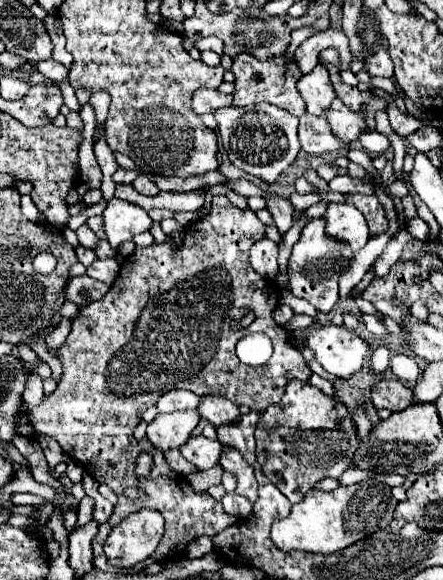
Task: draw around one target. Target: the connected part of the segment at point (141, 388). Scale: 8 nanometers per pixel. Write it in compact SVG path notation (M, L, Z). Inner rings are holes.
M216 195L216 197L214 197L214 207L210 209L210 213L204 215L198 223L190 225L190 229L184 231L184 243L182 243L182 247L180 247L178 251L172 251L172 245L174 245L174 239L172 239L172 237L166 237L164 243L152 243L150 247L138 247L138 249L134 249L134 253L122 263L122 269L120 269L116 281L112 283L110 291L108 291L100 301L94 301L94 303L82 307L80 313L78 313L78 317L74 319L74 323L72 323L72 331L70 331L66 343L64 343L62 349L60 349L60 357L58 357L58 359L60 359L60 363L62 363L62 371L64 371L64 375L62 375L62 381L58 383L56 391L54 391L52 395L44 397L44 401L42 401L40 407L28 407L28 405L22 403L22 407L20 407L20 417L18 417L18 429L16 429L20 435L36 437L36 435L44 433L44 435L54 437L54 439L62 445L64 453L72 455L76 461L80 461L82 465L86 465L84 469L86 469L86 471L88 471L98 483L106 483L106 485L118 495L118 503L114 505L114 513L112 513L112 517L110 517L104 525L100 525L98 537L92 541L92 549L102 549L102 545L104 545L104 541L106 541L106 537L108 537L108 533L110 533L110 531L104 531L104 529L110 529L112 525L116 525L116 521L120 521L122 515L128 515L128 513L132 513L132 511L141 508L156 509L156 511L160 511L162 517L166 519L166 533L164 533L164 537L162 537L162 543L158 545L158 553L160 553L160 561L162 561L162 563L164 563L164 561L172 561L172 559L180 559L180 557L184 555L188 543L194 541L196 537L200 537L200 535L208 535L208 537L212 537L212 535L220 533L222 529L226 529L228 525L232 525L232 523L236 521L236 517L226 515L224 509L222 509L222 505L216 503L208 493L196 493L196 491L188 485L188 479L186 479L186 477L174 473L174 471L170 469L170 465L166 463L164 453L152 446L147 438L137 441L132 437L132 433L134 433L134 427L140 423L142 413L144 413L148 407L152 407L152 405L158 401L158 397L160 397L162 393L172 391L172 389L186 389L186 391L192 391L192 393L196 393L196 395L216 395L216 397L226 397L226 399L230 399L230 401L236 403L236 405L248 405L252 411L264 411L268 405L278 403L278 401L282 399L288 381L292 381L292 379L308 381L308 377L310 377L310 369L308 369L308 365L306 365L302 353L292 345L292 341L290 341L290 337L288 337L288 331L286 331L284 327L280 327L280 325L272 319L272 311L278 307L280 287L278 287L276 283L270 283L268 279L260 277L258 273L254 273L254 269L252 269L252 265L250 265L248 251L250 251L250 247L252 247L256 241L260 241L260 239L264 237L264 233L266 233L266 227L264 227L264 223L256 217L254 211L242 211L242 209L238 209L236 205L232 205L226 197ZM244 309L254 309L254 313L256 313L254 327L248 327L248 329L242 329L242 331L230 331L230 321L232 321L232 319L240 319L242 313L244 313ZM258 331L264 333L264 335L268 335L268 337L272 339L274 353L272 353L268 365L264 365L264 367L248 367L248 365L240 363L240 359L238 359L238 355L236 355L236 343L238 343L244 335L248 335L248 333L258 333ZM140 451L147 451L154 455L154 469L152 469L152 473L150 473L150 482L145 483L147 497L137 502L128 501L128 497L124 495L124 489L138 487L138 481L136 481L136 477L134 477L134 459L136 459L136 455L138 455Z

